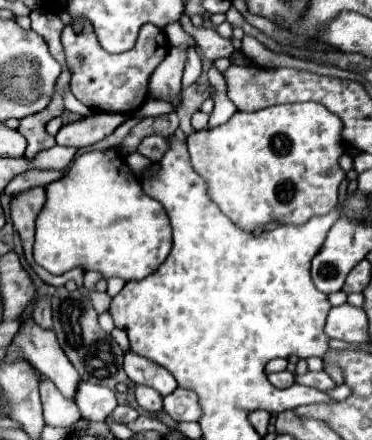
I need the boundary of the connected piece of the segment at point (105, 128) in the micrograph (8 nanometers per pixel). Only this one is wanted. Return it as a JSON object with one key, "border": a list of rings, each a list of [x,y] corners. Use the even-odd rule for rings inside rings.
{"border":[[[95,112],[91,116],[83,116],[75,122],[65,124],[55,140],[61,146],[75,146],[75,148],[85,148],[91,146],[99,140],[103,140],[105,136],[109,136],[119,124],[123,124],[129,118],[129,114],[121,114],[121,112]]]}

